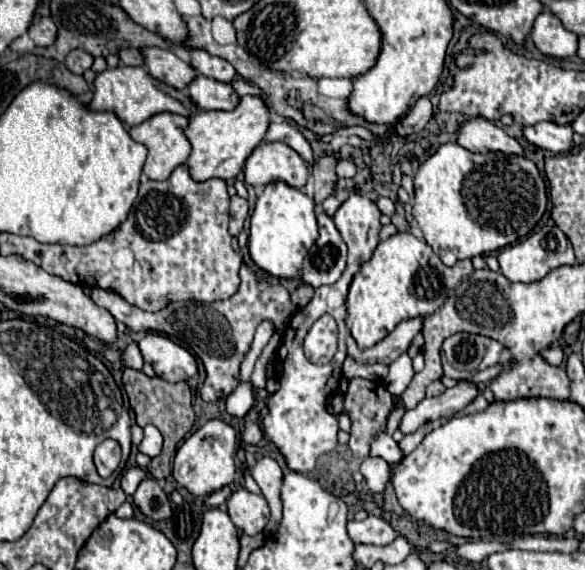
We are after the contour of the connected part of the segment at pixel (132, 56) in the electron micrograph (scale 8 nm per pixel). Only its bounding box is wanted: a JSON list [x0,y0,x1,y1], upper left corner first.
[120,48,144,66]

